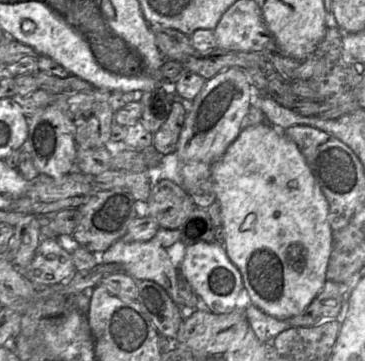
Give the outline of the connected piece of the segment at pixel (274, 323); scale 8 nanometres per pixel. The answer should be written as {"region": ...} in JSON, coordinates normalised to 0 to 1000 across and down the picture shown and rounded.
{"region":[[[671,798],[660,806],[660,848],[674,850],[674,878],[707,939],[729,953],[748,953],[748,942],[778,914],[800,903],[786,886],[748,878],[699,848]]]}

